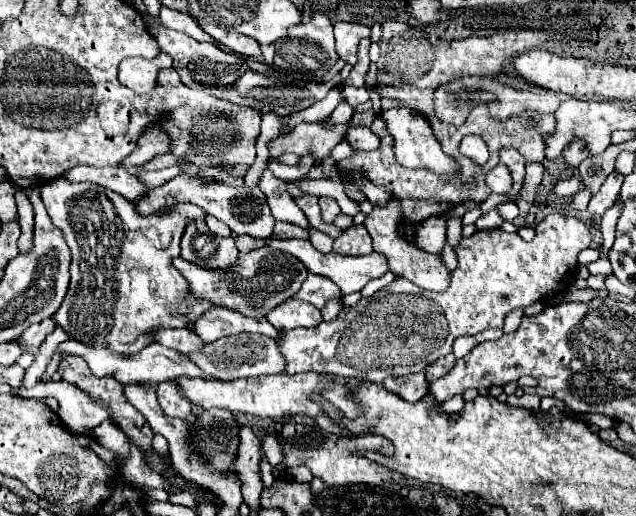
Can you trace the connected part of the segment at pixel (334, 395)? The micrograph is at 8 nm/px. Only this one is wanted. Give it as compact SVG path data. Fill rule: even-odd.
M300 372L300 374L278 374L278 376L256 376L256 378L242 378L242 380L230 380L230 382L222 382L222 380L202 380L202 378L178 378L176 380L182 394L202 406L202 408L228 408L234 414L242 412L242 414L250 414L256 416L260 420L284 420L288 414L306 414L310 418L318 418L318 416L326 416L326 412L322 410L322 404L314 402L310 396L314 392L322 392L320 396L324 400L328 400L332 406L336 406L342 416L346 418L356 418L360 416L360 406L354 402L354 398L350 398L352 392L348 392L346 380L338 378L338 376L328 376L328 374L318 374L318 372Z

